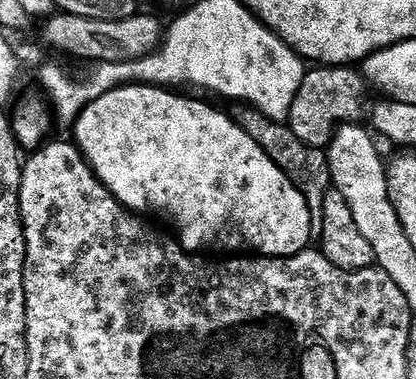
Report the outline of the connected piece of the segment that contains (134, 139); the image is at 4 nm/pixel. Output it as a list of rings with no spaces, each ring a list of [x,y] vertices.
[[[123,85],[120,89],[109,91],[92,101],[74,122],[74,140],[83,151],[83,156],[87,158],[88,165],[94,169],[100,181],[106,185],[112,195],[121,204],[139,215],[151,215],[147,213],[160,213],[163,217],[168,217],[175,224],[174,232],[177,234],[179,243],[188,252],[207,255],[258,255],[261,257],[292,257],[304,252],[311,241],[311,232],[316,232],[317,217],[311,214],[312,202],[307,200],[303,190],[292,181],[291,176],[283,170],[282,165],[271,158],[271,156],[261,148],[244,129],[239,126],[239,122],[234,116],[222,113],[219,109],[214,109],[211,105],[206,105],[203,101],[194,101],[191,97],[182,97],[182,92],[172,91],[167,87],[158,85]]]

